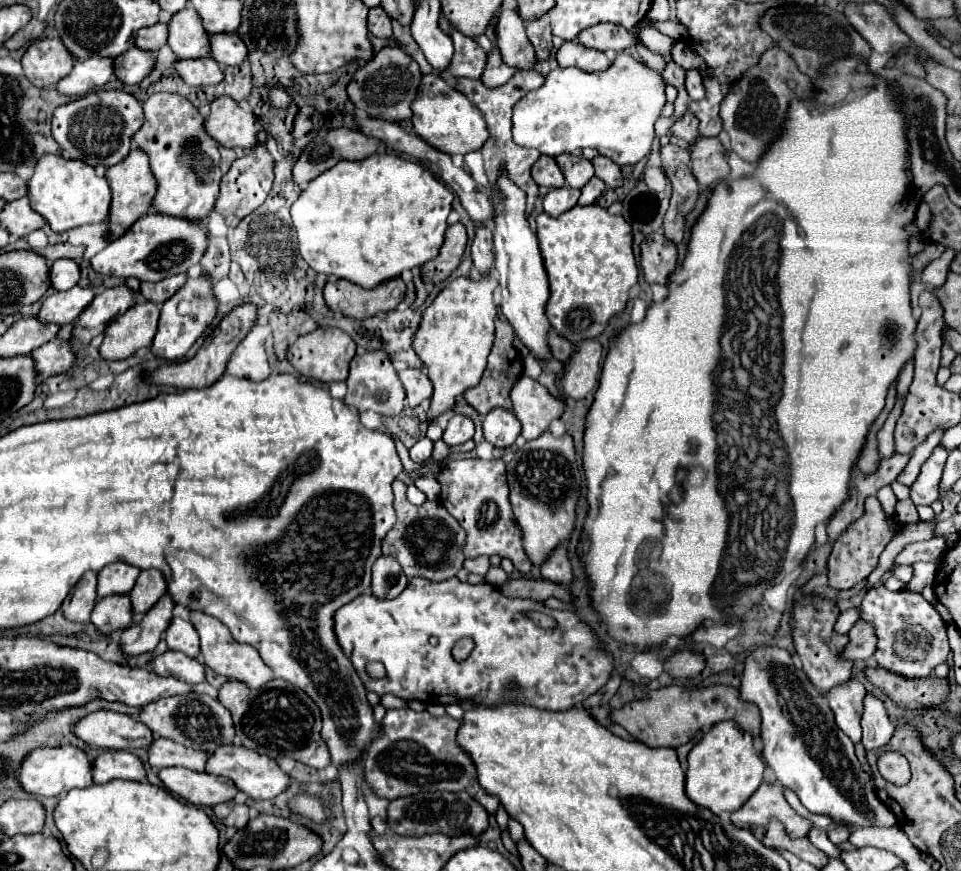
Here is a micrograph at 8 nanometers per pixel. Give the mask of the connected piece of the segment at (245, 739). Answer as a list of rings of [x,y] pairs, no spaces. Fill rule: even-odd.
[[[227,680],[219,688],[217,700],[231,712],[235,724],[235,736],[239,744],[255,750],[257,754],[277,758],[291,756],[313,768],[325,768],[331,764],[327,744],[321,738],[321,712],[317,704],[299,688],[285,680],[271,680],[259,688],[249,688],[243,682]]]

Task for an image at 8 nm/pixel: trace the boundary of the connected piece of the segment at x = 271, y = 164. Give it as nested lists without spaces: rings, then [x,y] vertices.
[[[257,144],[251,152],[237,158],[231,164],[229,172],[221,178],[221,190],[215,202],[215,212],[221,214],[229,226],[235,228],[247,214],[257,210],[269,196],[269,190],[273,184],[273,168],[275,168],[275,160],[267,152],[265,144]]]

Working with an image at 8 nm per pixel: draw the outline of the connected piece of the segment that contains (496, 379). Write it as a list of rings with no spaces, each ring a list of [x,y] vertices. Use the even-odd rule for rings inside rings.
[[[497,320],[495,322],[495,342],[489,354],[489,364],[485,368],[485,374],[481,378],[481,382],[475,388],[469,388],[463,398],[479,412],[479,416],[485,416],[489,410],[493,408],[507,408],[511,410],[511,400],[509,400],[509,392],[511,386],[517,382],[517,378],[523,374],[523,356],[519,354],[519,350],[513,346],[513,330],[509,322]]]

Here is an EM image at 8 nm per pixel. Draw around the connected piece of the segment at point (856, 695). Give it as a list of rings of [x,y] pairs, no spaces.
[[[851,680],[847,686],[839,686],[839,690],[831,690],[827,694],[829,706],[835,714],[837,726],[853,740],[853,744],[861,742],[861,716],[863,716],[863,698],[865,688],[861,682]]]

